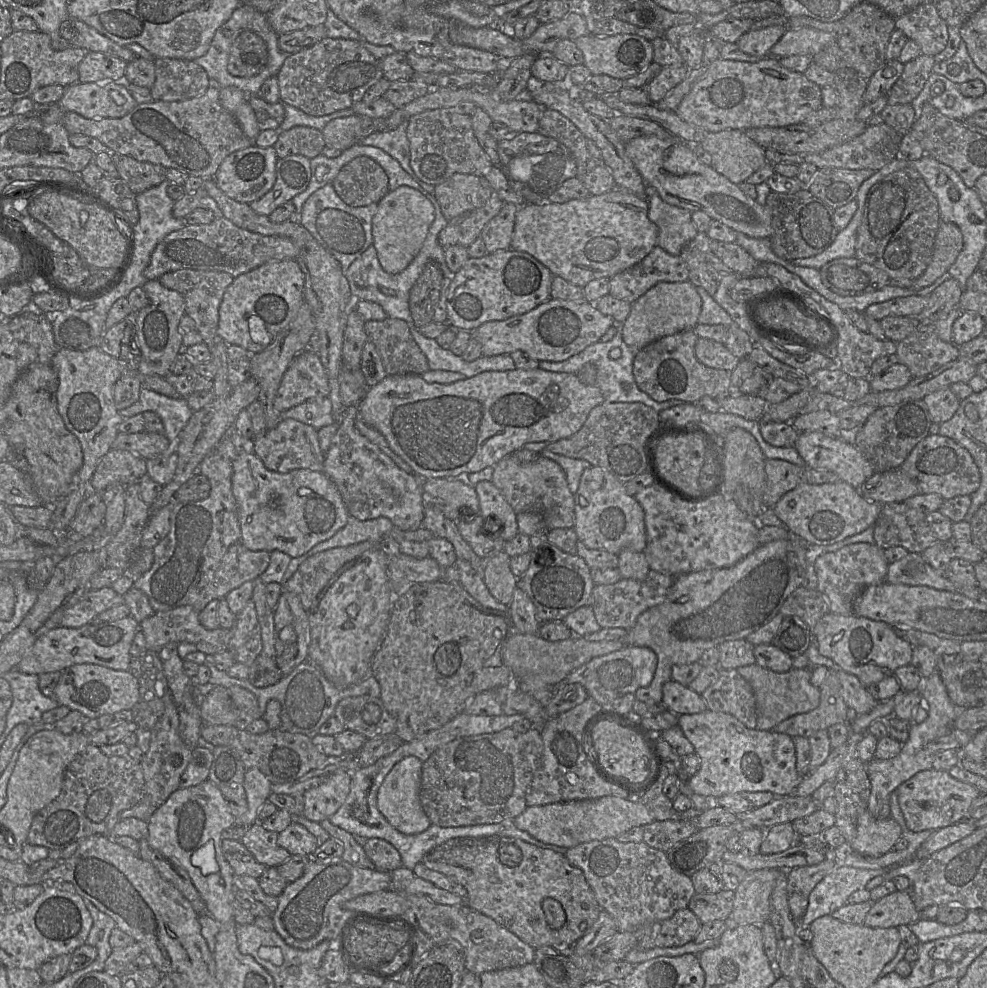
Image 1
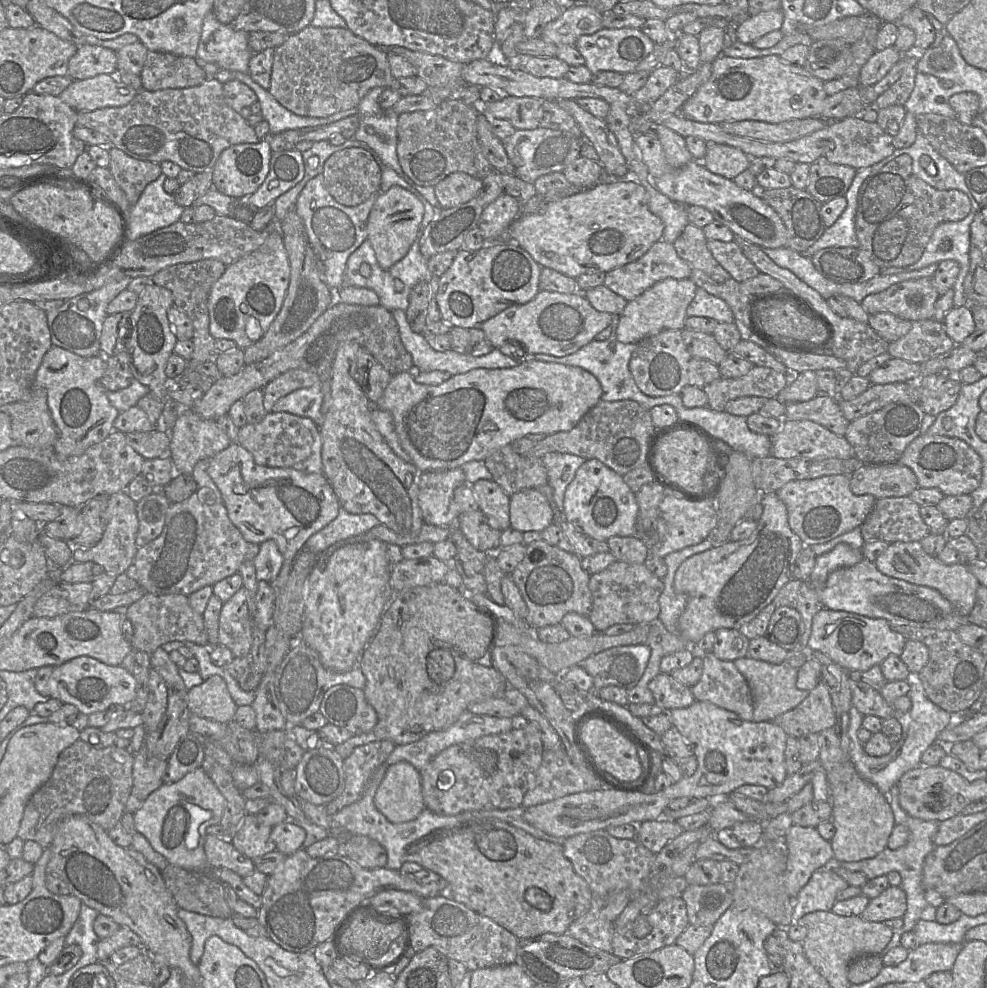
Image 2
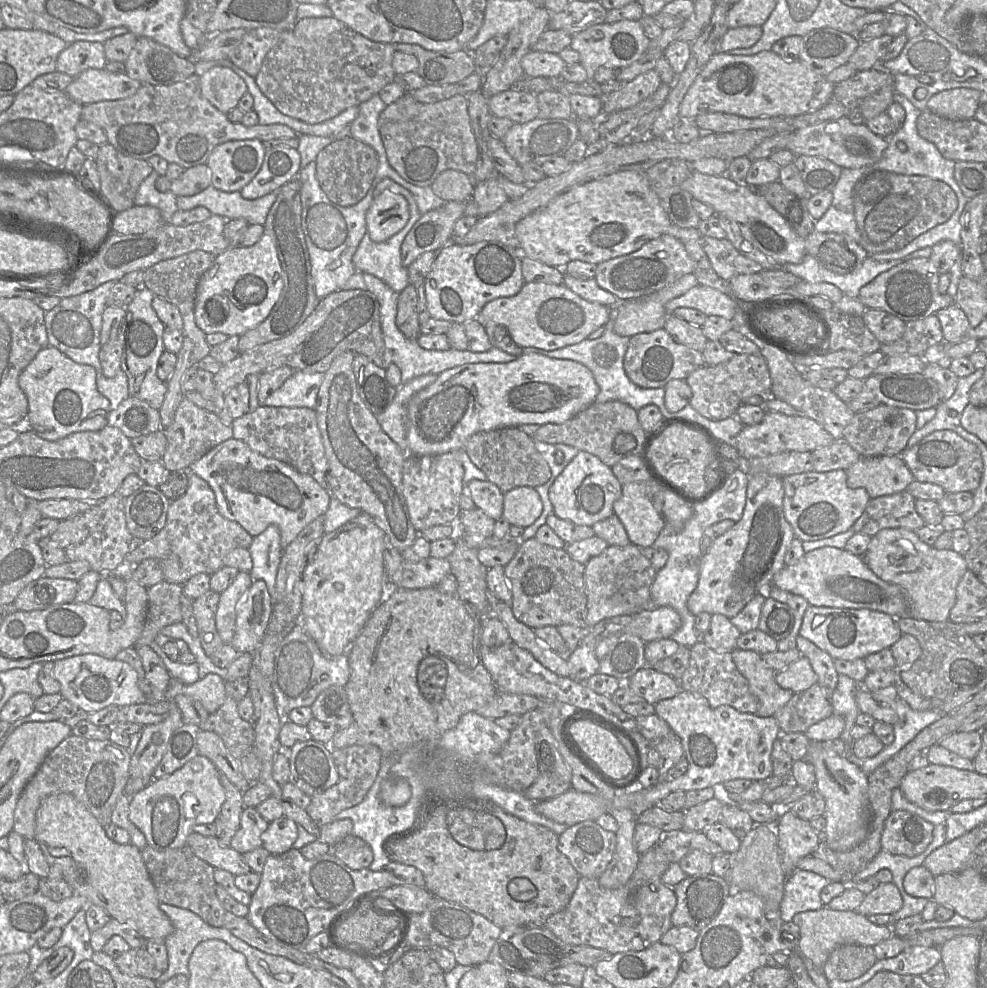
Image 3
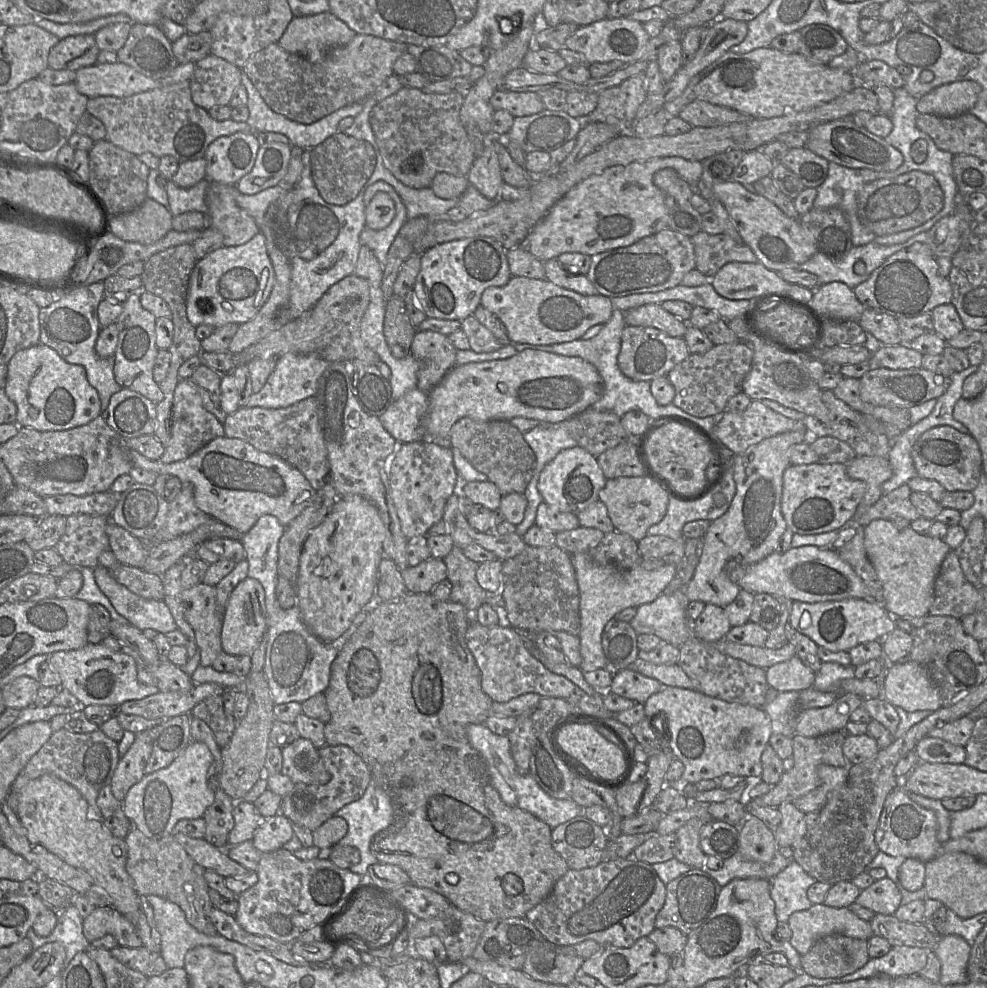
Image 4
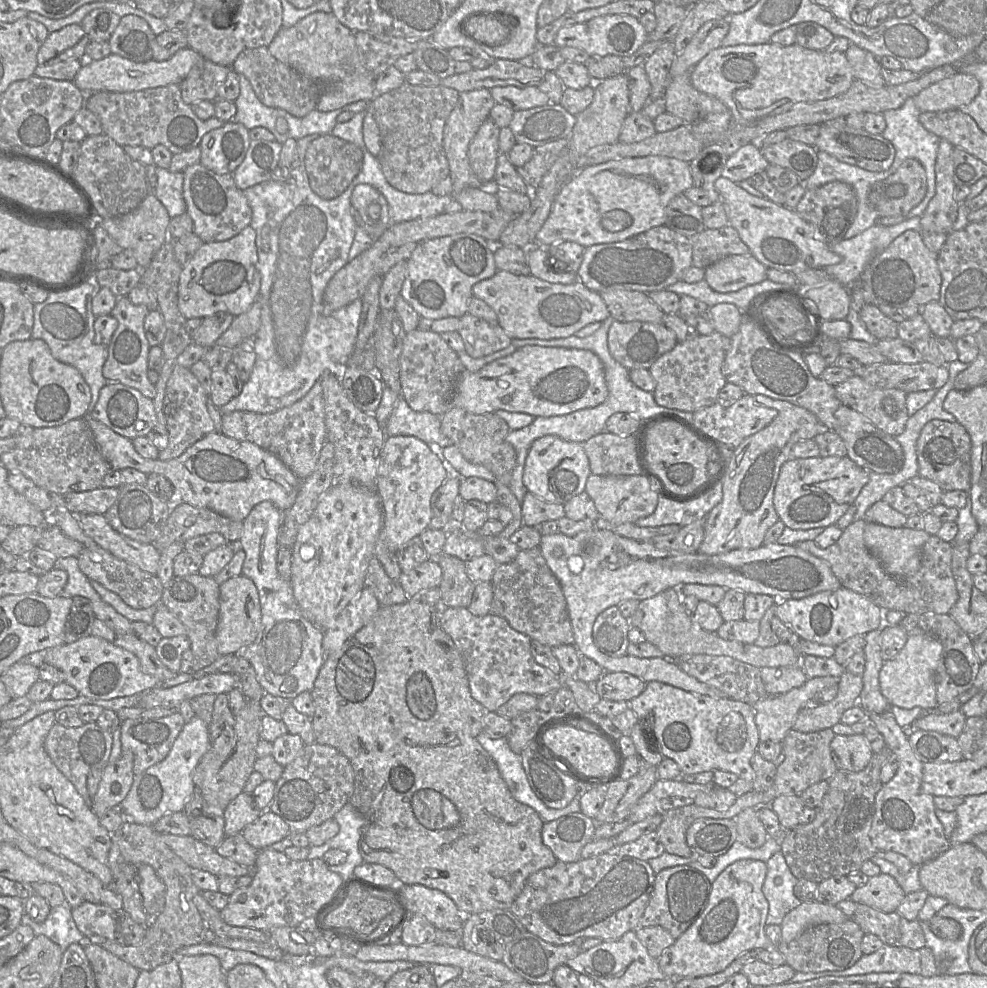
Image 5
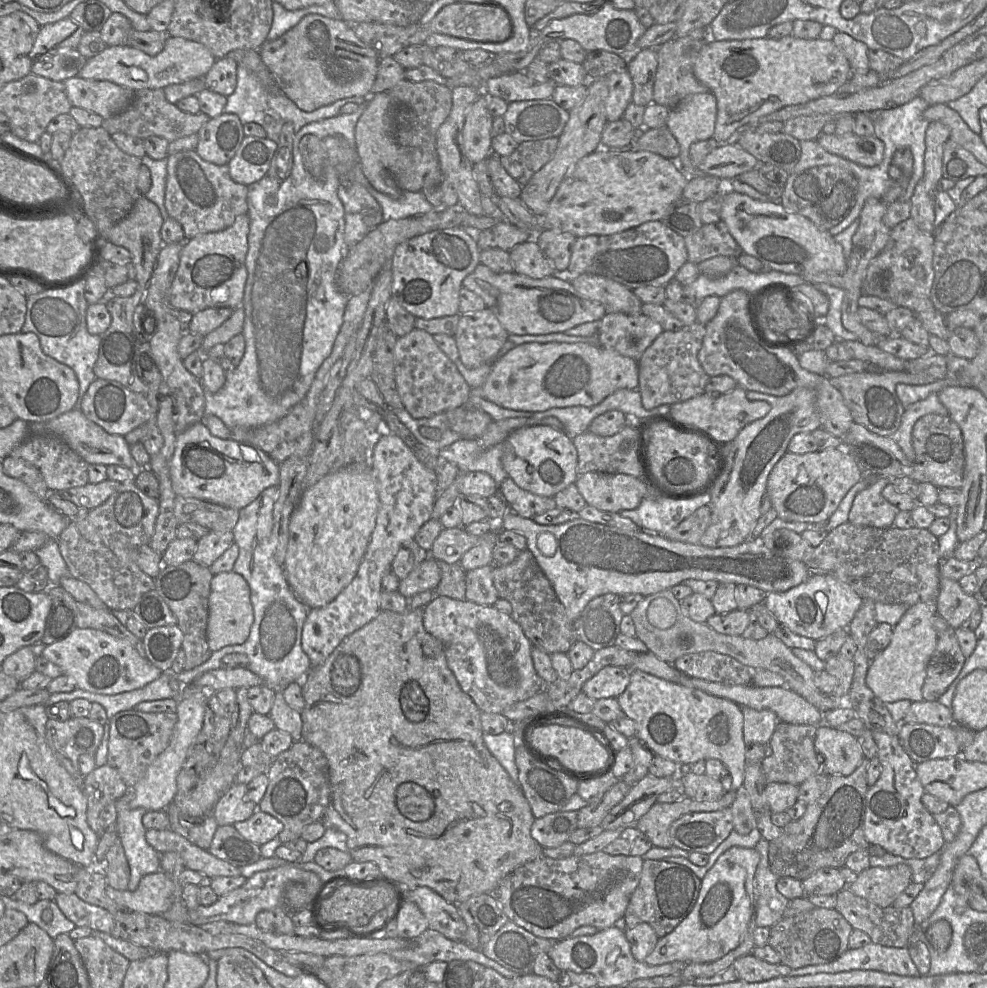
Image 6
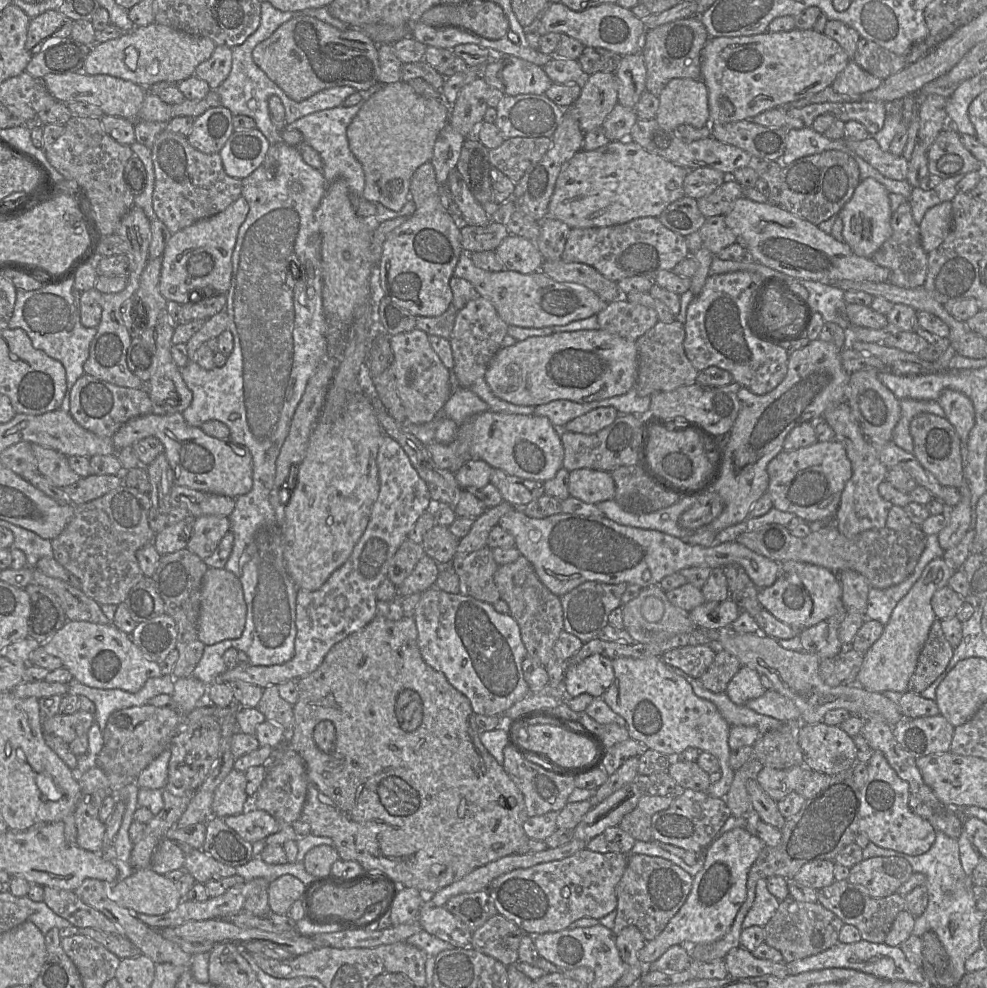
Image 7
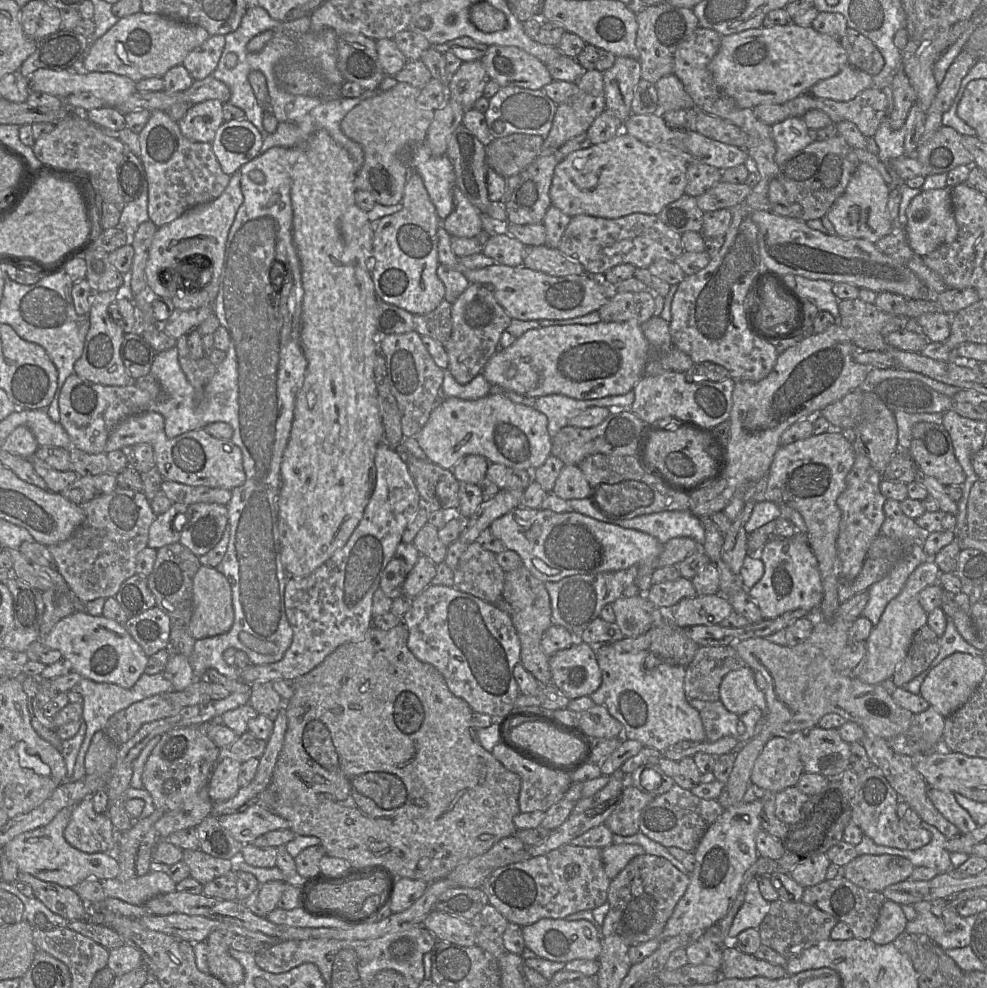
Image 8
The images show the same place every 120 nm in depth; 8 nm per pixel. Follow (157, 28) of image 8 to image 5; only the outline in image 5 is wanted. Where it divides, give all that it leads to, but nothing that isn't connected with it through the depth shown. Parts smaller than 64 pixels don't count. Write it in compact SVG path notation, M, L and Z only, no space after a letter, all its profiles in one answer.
M190 47L178 50L172 57L164 61L151 60L148 62L134 62L117 54L96 60L84 60L83 65L75 76L73 82L82 92L136 92L149 88L164 87L179 84L200 60L201 55Z

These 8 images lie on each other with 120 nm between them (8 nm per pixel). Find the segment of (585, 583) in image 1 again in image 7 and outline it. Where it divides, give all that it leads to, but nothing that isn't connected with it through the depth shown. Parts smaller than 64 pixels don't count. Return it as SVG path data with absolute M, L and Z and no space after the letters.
M523 555L514 562L499 565L494 582L503 599L509 606L510 615L517 621L527 655L543 666L557 659L554 645L564 630L563 608L560 596L546 587L537 575L533 564Z

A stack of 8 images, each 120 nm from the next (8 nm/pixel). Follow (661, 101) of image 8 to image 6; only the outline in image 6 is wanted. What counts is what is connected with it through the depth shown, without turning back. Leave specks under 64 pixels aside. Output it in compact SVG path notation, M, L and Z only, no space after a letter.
M711 91L691 94L684 97L676 107L669 110L665 126L677 140L680 147L680 154L675 160L683 173L692 175L692 165L689 161L689 147L697 141L707 140L713 137L717 118L717 102Z

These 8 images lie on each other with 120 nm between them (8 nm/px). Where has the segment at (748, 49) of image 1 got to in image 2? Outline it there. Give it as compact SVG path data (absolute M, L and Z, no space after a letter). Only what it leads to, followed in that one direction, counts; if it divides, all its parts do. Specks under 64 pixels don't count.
M781 9L747 15L736 24L735 36L740 43L752 45L764 35L780 30L782 24L783 11Z

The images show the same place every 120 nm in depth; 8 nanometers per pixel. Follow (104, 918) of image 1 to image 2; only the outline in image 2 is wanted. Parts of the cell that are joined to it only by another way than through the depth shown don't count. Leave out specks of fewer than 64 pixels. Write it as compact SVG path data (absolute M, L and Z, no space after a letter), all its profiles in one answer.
M82 903L79 916L64 939L65 945L75 944L82 950L81 958L70 970L76 968L78 971L97 962L97 945L100 939L93 929L93 923L98 915L98 911Z

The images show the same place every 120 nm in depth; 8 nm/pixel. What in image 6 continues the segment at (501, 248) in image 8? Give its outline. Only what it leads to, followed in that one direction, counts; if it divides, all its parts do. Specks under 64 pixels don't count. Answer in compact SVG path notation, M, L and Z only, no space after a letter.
M535 238L516 245L509 251L514 273L533 279L542 279L555 275L551 261L543 254Z

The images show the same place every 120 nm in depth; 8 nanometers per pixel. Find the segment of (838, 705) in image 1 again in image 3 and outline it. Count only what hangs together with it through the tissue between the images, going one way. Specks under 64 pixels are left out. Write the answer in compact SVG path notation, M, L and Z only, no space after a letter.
M818 683L809 689L794 693L789 702L773 717L782 733L802 732L819 721L828 718L834 710Z

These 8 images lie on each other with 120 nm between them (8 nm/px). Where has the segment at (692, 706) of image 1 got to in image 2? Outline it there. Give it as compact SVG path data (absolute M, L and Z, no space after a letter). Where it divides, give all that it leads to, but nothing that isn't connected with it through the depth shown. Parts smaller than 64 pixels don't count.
M663 672L649 682L648 688L653 694L654 703L663 710L686 708L696 701L690 687Z

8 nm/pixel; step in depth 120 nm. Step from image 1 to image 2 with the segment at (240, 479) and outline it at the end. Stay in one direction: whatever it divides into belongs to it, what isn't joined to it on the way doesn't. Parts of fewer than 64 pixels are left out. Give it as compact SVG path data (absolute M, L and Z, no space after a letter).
M235 442L209 460L207 472L221 492L230 521L240 530L244 540L258 545L274 540L283 556L279 575L270 583L276 595L288 579L293 559L312 535L337 517L340 503L323 473L304 473L293 468L259 465L248 450Z

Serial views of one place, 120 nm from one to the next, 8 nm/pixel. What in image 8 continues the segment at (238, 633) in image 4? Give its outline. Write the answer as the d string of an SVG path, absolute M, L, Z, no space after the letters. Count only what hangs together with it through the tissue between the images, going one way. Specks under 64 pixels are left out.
M202 565L193 579L190 630L195 640L228 632L234 622L228 579L215 567Z

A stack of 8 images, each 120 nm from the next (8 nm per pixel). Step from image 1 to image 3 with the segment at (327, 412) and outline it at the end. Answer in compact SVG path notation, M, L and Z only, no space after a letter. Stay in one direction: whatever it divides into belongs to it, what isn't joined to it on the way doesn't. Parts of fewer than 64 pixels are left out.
M294 371L294 373L261 405L267 407L315 409L324 373Z

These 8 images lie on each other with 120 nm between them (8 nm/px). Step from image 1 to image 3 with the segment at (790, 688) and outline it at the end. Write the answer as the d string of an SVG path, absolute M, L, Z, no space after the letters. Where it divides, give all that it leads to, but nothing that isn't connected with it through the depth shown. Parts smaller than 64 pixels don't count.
M737 647L731 655L734 664L747 679L751 692L758 699L758 716L773 716L789 702L794 692L778 685L775 679L777 671L770 667L760 654Z

